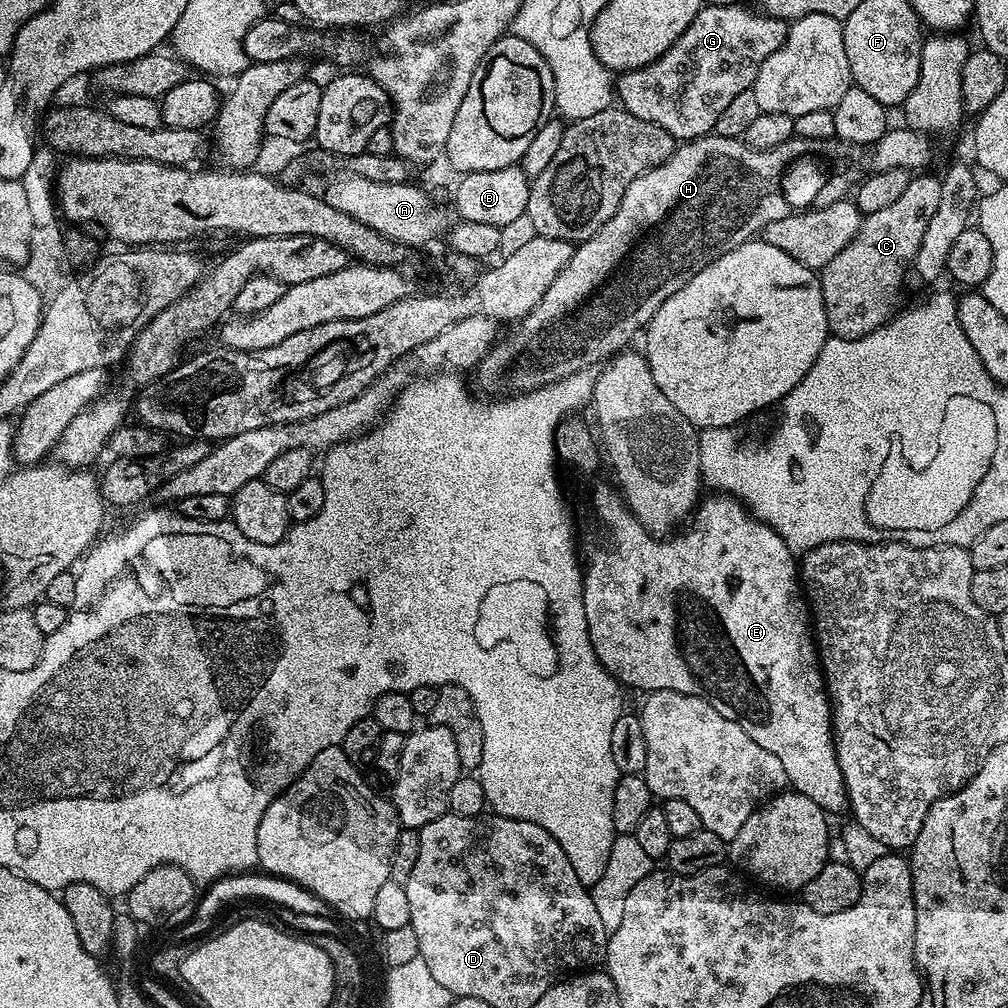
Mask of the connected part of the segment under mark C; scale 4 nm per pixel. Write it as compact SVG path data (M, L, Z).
M928 174L913 175L910 186L906 186L906 190L902 193L902 198L896 199L890 206L885 206L883 210L878 210L875 214L864 216L860 221L860 233L852 239L846 246L846 250L840 251L835 258L830 258L830 262L826 262L826 266L819 269L820 285L822 286L822 302L826 306L826 322L828 323L829 333L843 340L857 340L866 334L870 334L874 330L878 330L883 324L888 323L897 315L896 299L900 296L900 287L904 284L904 275L909 275L912 267L912 259L918 254L918 248L922 246L922 236L926 234L926 226L930 226L930 218L934 218L934 210L938 210L938 202L942 194L942 186L940 185L941 177L924 176Z

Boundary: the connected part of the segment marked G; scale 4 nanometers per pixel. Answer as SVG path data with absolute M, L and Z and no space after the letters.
M705 3L694 22L690 22L686 31L670 46L670 50L663 52L645 68L623 73L615 81L614 92L619 107L634 114L634 118L642 118L642 122L654 122L654 126L662 126L662 130L666 130L666 134L678 142L707 136L715 129L718 117L722 115L722 110L726 110L726 105L737 94L751 89L754 78L758 78L758 70L762 70L762 62L766 62L766 58L770 58L770 54L774 54L774 50L786 42L789 27L787 20L770 18L760 10L751 12L740 4Z

